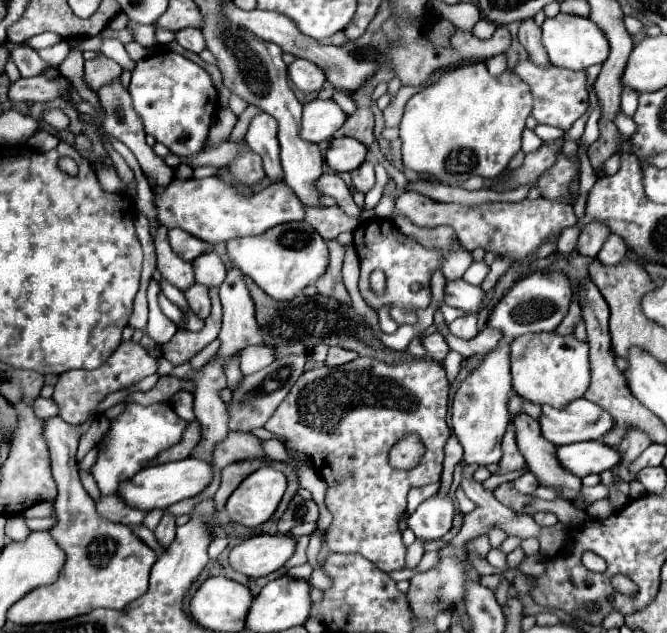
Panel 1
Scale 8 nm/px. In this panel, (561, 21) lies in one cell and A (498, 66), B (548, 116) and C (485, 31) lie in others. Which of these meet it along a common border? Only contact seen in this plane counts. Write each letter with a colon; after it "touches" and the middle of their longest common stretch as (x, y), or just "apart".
A: apart
B: touches (567, 68)
C: apart

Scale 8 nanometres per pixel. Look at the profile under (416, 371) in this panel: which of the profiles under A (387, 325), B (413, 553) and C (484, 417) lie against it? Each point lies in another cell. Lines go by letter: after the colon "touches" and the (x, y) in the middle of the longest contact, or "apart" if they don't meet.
A: apart
B: touches (406, 556)
C: touches (448, 414)

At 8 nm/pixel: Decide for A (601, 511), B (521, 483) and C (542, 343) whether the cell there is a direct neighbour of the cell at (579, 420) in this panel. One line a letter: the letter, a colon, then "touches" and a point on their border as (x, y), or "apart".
A: apart
B: apart
C: touches (563, 407)

